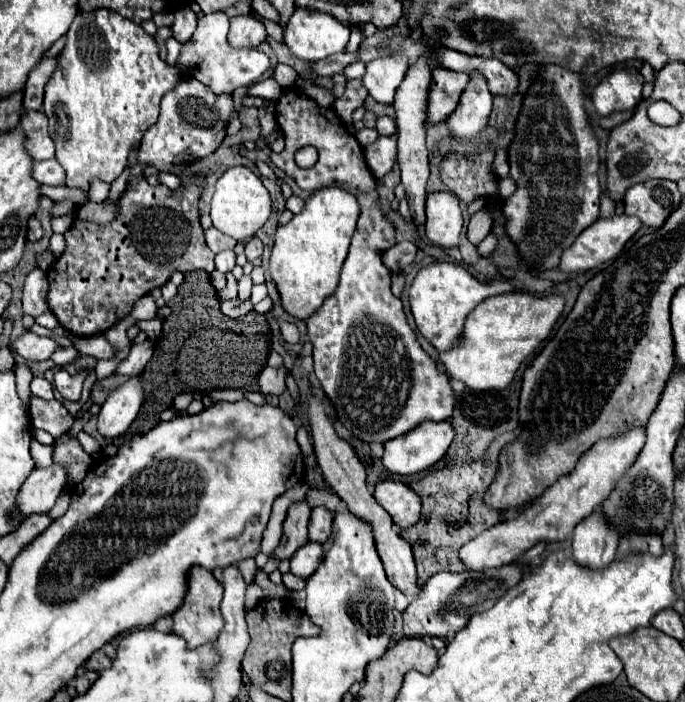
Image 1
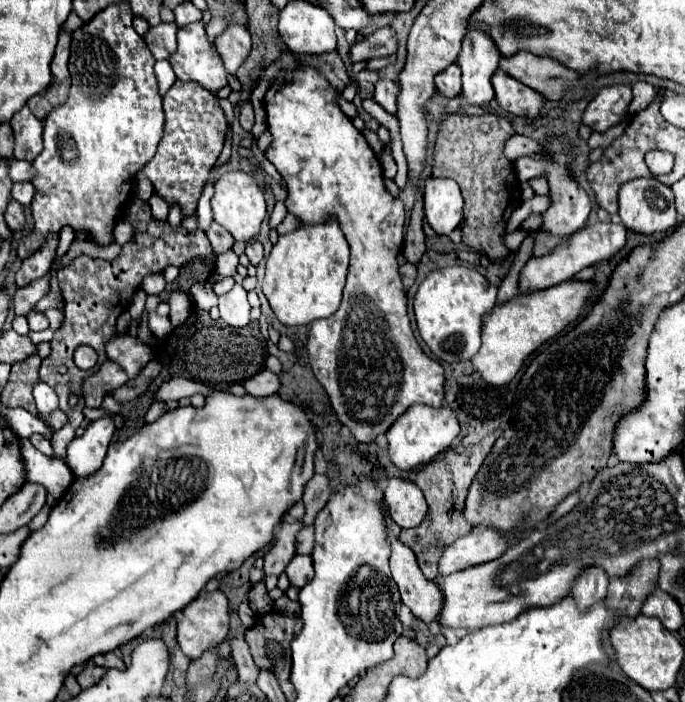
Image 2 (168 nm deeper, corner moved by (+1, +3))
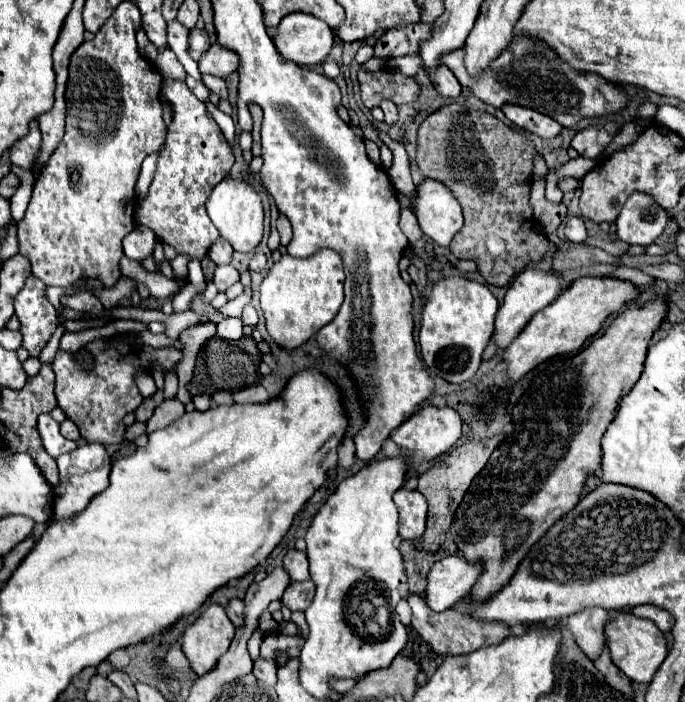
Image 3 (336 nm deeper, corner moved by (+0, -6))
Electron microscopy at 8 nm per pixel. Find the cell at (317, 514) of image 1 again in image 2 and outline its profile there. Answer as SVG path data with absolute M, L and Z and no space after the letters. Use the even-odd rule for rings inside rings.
M302 527L296 535L296 553L298 555L310 555L314 549L314 527Z

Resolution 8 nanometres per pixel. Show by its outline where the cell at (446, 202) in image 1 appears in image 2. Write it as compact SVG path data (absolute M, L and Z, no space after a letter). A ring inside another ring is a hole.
M428 177L424 187L424 215L438 235L450 235L462 221L462 195L452 179Z

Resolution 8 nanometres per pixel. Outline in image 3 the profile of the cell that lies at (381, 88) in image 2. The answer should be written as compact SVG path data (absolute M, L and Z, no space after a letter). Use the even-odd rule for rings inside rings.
M383 100L379 108L385 112L385 122L387 124L395 124L397 122L397 106L391 100Z

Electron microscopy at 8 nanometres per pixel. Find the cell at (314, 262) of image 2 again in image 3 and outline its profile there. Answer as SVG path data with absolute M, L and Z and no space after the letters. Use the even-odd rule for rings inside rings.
M323 248L309 258L283 254L261 284L261 310L271 338L279 346L293 350L317 334L337 316L343 304L343 280L343 260L335 250Z

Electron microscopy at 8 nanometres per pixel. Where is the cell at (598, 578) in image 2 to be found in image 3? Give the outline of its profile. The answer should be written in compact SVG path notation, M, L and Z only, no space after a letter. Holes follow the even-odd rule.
M601 606L585 608L567 618L567 628L571 630L577 646L595 660L603 648L603 626L607 622L607 610Z

